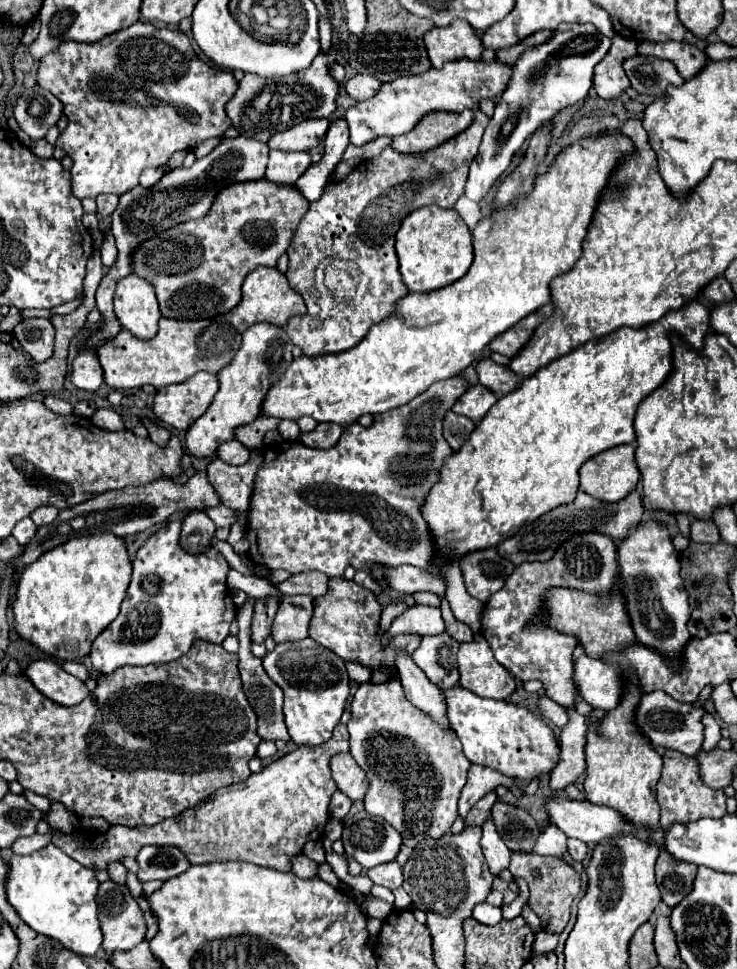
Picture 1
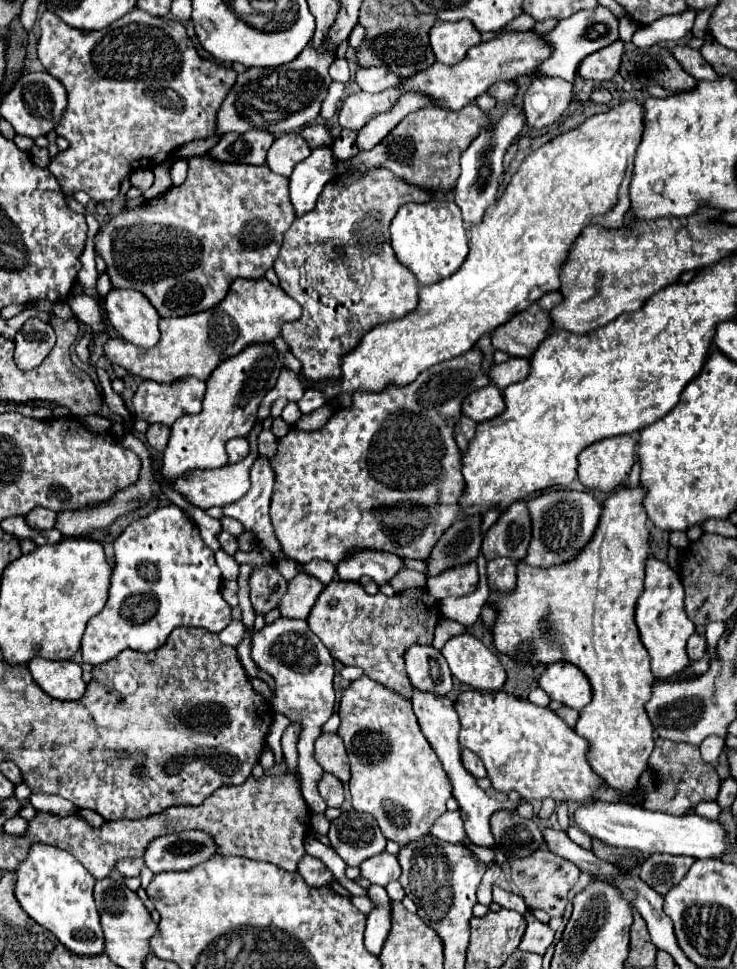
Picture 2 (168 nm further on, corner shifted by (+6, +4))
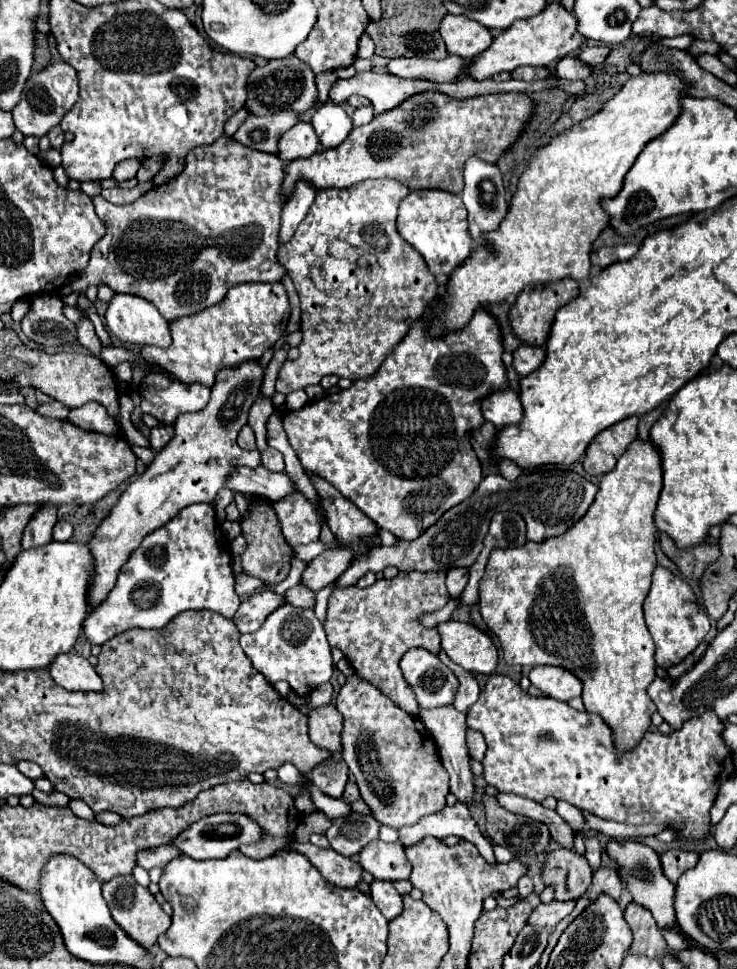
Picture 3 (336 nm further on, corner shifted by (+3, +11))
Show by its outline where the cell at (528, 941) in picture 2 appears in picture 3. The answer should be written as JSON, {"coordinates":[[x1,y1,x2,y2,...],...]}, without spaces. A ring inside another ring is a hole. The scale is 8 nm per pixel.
{"coordinates":[[551,900,551,902,535,908,535,912,529,916,529,924,555,928,567,914,573,912,573,908,575,908,575,900,567,900,567,902]]}

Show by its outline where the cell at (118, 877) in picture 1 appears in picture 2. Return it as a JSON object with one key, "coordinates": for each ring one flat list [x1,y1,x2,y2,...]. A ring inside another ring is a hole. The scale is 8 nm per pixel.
{"coordinates":[[122,859,116,863,116,871,120,871,124,877,138,877,142,867,144,867,142,859]]}

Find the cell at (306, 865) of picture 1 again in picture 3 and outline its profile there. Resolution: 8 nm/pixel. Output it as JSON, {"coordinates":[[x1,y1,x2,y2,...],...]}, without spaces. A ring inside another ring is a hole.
{"coordinates":[[293,842,291,848,305,854,311,860,311,864,319,868,321,876,339,888,357,888,357,884,361,882,363,868,351,858,341,856,331,848,319,848,301,842]]}

